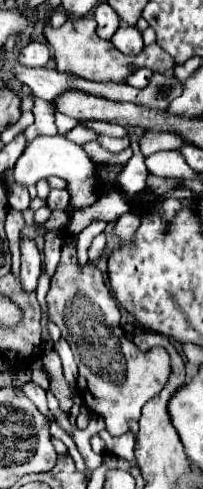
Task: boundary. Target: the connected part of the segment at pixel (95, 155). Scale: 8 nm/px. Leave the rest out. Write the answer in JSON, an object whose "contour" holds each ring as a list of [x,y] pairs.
{"contour":[[[96,141],[88,142],[82,148],[92,160],[103,164],[126,164],[133,156],[131,147],[126,148],[119,154],[111,154],[111,152],[99,146]]]}

